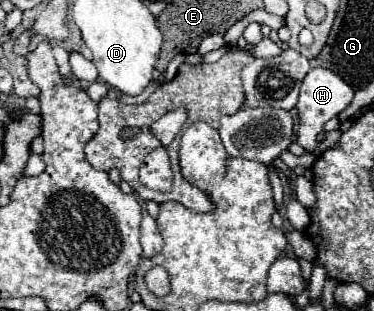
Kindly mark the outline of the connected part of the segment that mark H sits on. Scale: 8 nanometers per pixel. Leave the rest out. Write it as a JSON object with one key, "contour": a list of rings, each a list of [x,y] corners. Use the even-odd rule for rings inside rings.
{"contour":[[[312,68],[304,82],[302,82],[302,90],[300,90],[300,98],[298,98],[298,104],[296,104],[296,110],[298,110],[298,120],[300,120],[300,128],[298,128],[298,144],[308,152],[312,154],[314,148],[318,146],[318,140],[316,136],[322,132],[322,126],[332,118],[332,116],[338,116],[338,112],[342,112],[354,98],[354,90],[338,76],[334,74],[332,70],[328,68]]]}

